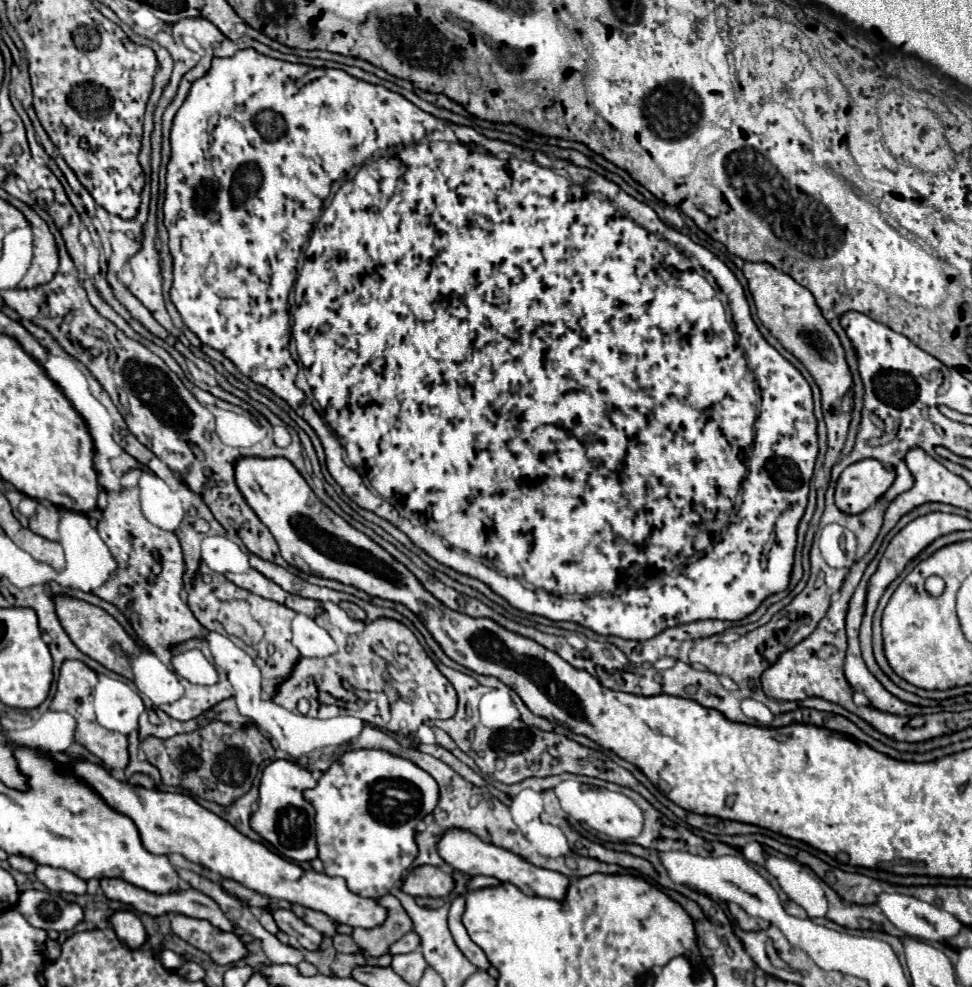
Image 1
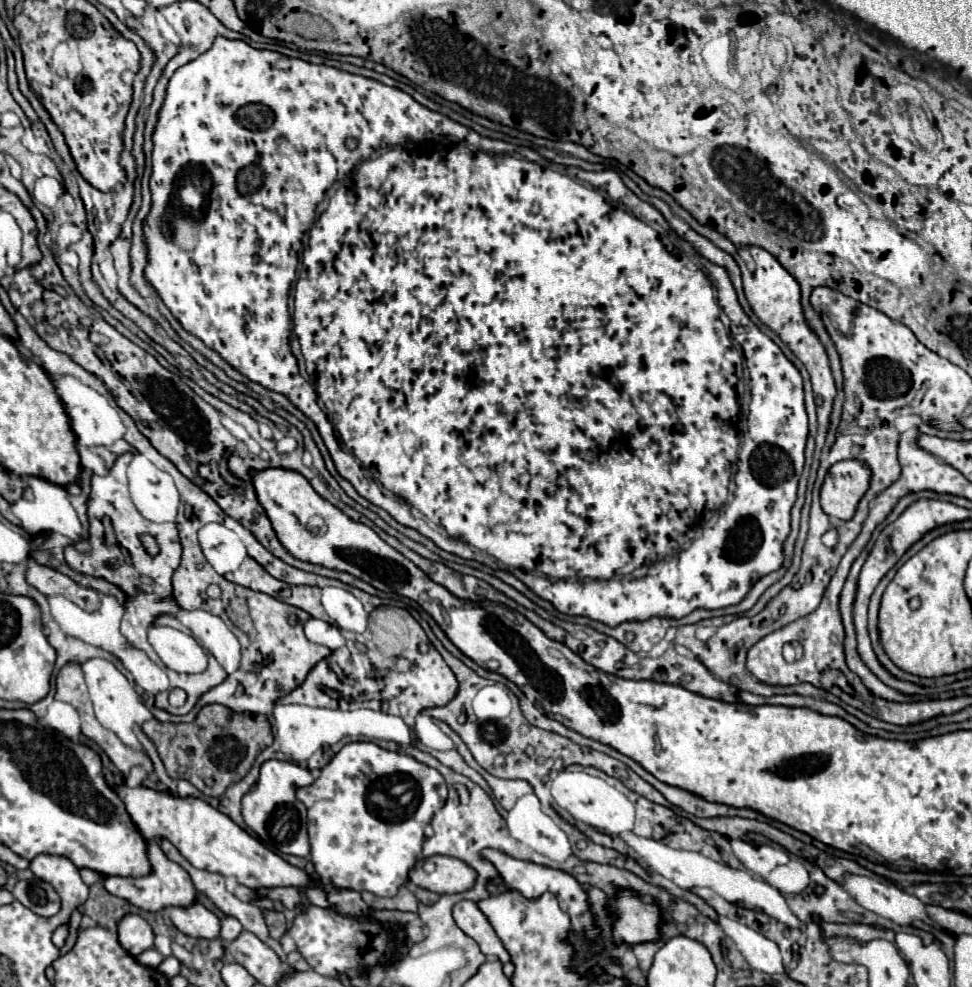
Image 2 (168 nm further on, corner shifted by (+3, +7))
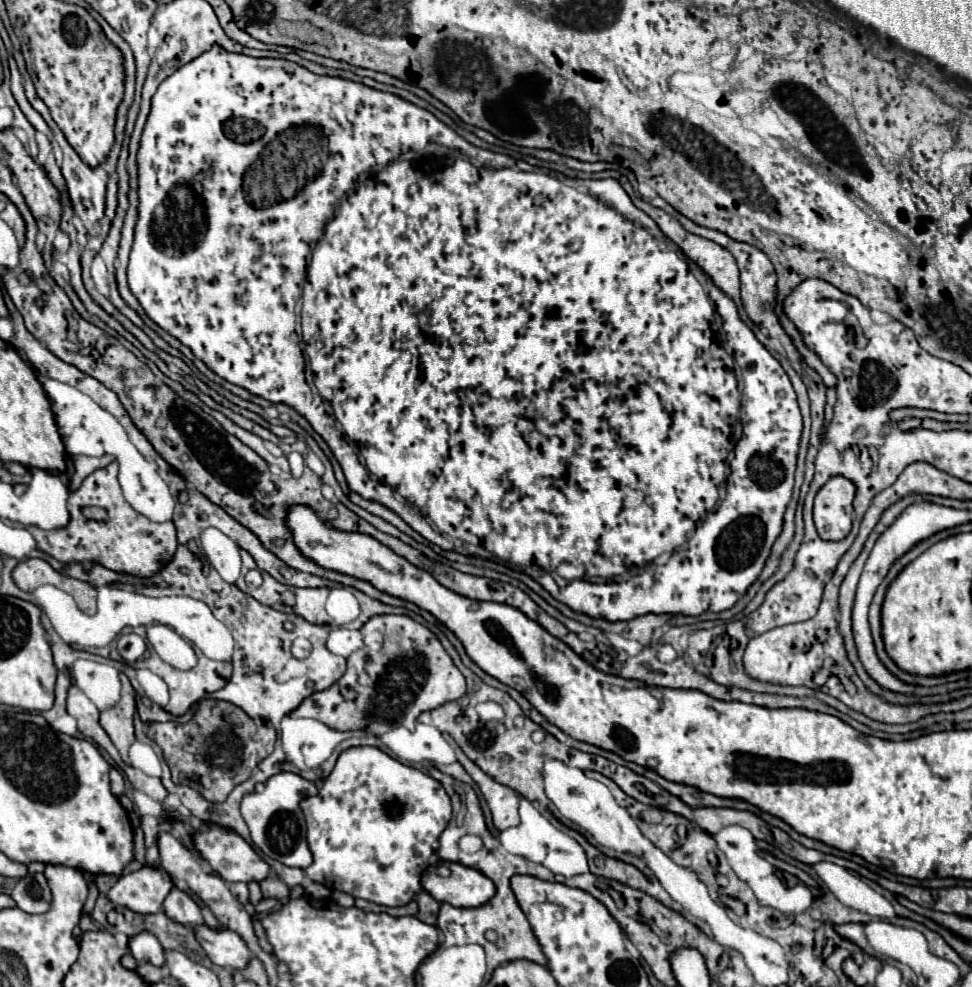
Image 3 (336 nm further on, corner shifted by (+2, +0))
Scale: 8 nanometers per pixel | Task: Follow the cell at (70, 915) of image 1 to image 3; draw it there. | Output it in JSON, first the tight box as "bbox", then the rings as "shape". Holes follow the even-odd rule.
{"bbox":[12,873,52,913],"shape":[[[42,873],[22,877],[12,889],[12,899],[26,913],[46,913],[52,907],[52,895]]]}

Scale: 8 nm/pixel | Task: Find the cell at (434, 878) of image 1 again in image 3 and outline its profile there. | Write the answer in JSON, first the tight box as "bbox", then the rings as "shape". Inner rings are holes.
{"bbox":[422,863,496,907],"shape":[[[448,863],[448,869],[448,877],[436,875],[434,869],[426,869],[422,873],[422,887],[436,901],[450,903],[454,907],[478,907],[496,893],[494,883],[480,871],[460,863]]]}

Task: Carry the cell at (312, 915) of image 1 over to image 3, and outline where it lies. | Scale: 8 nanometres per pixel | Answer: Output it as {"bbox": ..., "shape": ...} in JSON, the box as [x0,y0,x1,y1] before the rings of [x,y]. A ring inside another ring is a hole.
{"bbox":[260,877,290,901],"shape":[[[268,877],[268,879],[264,879],[264,881],[260,883],[260,889],[262,889],[262,895],[264,895],[266,899],[278,899],[278,901],[282,901],[282,899],[288,899],[288,895],[290,895],[290,889],[288,889],[286,883],[280,881],[278,877]]]}

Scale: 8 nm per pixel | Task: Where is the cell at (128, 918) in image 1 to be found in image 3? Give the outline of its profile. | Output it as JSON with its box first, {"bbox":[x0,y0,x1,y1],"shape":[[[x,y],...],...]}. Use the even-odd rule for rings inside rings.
{"bbox":[128,931,164,967],"shape":[[[140,931],[138,935],[130,937],[128,949],[130,949],[132,957],[138,961],[148,961],[158,967],[164,965],[164,949],[158,943],[158,939],[154,935],[150,935],[148,931]]]}

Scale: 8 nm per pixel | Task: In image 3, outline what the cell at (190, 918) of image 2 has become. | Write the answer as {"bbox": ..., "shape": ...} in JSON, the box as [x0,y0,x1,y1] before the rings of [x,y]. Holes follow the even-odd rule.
{"bbox":[164,889,204,927],"shape":[[[172,889],[168,897],[164,899],[164,913],[174,919],[174,923],[186,925],[186,927],[200,927],[204,925],[200,907],[180,889]]]}

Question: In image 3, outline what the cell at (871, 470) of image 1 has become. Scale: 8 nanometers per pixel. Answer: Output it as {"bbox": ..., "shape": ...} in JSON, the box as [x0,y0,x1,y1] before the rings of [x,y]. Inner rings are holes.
{"bbox":[814,475,854,541],"shape":[[[842,475],[830,477],[818,491],[814,499],[814,523],[822,539],[840,541],[850,533],[854,495],[854,483]]]}

